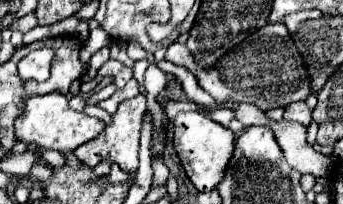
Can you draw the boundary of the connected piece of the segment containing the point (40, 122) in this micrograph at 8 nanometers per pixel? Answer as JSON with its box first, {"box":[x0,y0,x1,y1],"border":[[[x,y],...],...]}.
{"box":[16,94,106,154],"border":[[[46,94],[46,96],[30,96],[26,100],[22,116],[16,120],[16,138],[24,142],[34,142],[48,150],[58,150],[62,154],[76,150],[80,144],[94,140],[102,134],[106,124],[84,112],[76,112],[68,106],[68,98],[62,94]]]}

